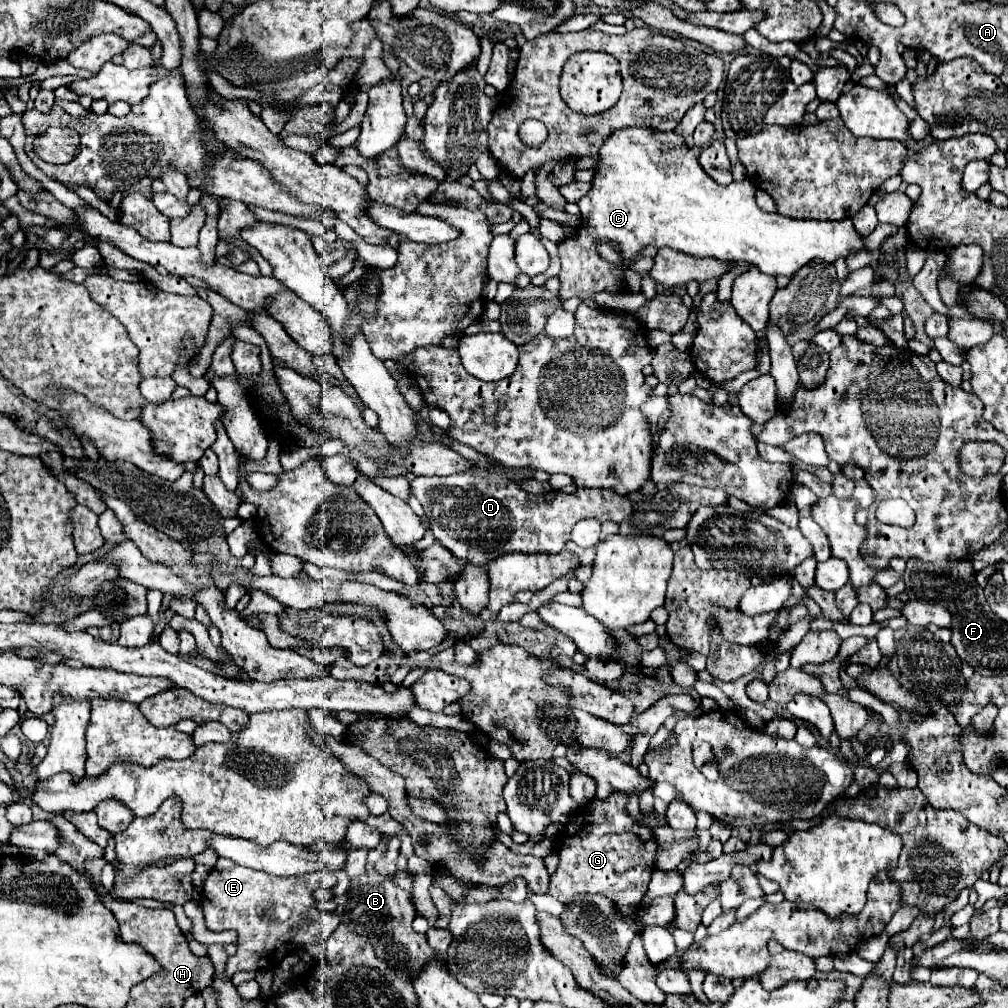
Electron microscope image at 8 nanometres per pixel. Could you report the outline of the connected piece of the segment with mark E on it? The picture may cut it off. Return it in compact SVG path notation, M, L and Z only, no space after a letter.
M218 858L204 882L204 900L208 900L208 904L202 904L202 910L208 930L234 930L238 934L238 952L228 956L224 964L226 980L238 970L274 970L288 954L282 952L282 944L323 943L340 924L335 912L316 910L316 902L308 888L292 888L292 880L296 882L292 876L272 876L238 866L228 858Z

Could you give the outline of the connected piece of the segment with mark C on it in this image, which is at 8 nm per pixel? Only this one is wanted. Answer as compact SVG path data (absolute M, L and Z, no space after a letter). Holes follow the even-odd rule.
M652 126L620 128L616 130L616 134L612 134L612 138L604 140L604 146L600 146L596 156L598 160L592 168L594 170L594 178L590 182L592 186L588 194L578 202L580 214L582 214L578 234L574 240L562 242L560 244L562 250L558 250L560 262L562 262L560 300L572 298L572 296L578 296L580 300L584 300L592 292L600 292L604 288L610 292L618 292L626 286L626 280L618 268L614 266L598 268L602 266L596 246L594 246L598 238L604 242L616 240L622 248L624 262L634 258L644 246L654 246L654 248L670 246L674 250L688 252L692 256L712 256L724 262L730 262L730 260L748 262L772 276L780 276L780 274L792 276L796 274L800 266L812 260L824 260L832 264L838 256L848 256L850 252L862 248L862 236L856 232L850 218L844 218L838 222L820 222L820 220L796 220L796 218L788 218L782 214L768 214L758 208L756 204L758 188L748 178L740 182L732 182L728 186L720 186L704 172L704 168L698 162L696 152L686 146L684 136L676 134L674 130L660 132L660 130L654 130ZM690 204L708 204L710 208L714 208L716 216L704 218L700 216L698 210L696 212L690 210Z

